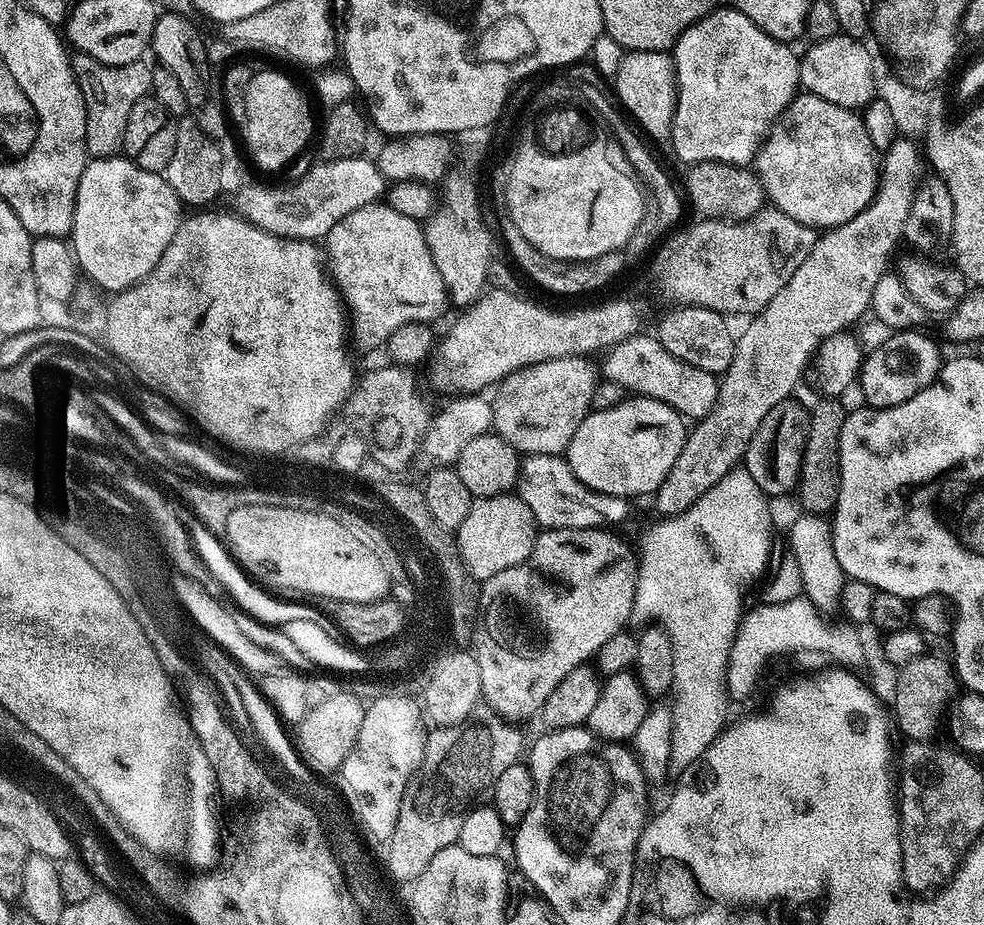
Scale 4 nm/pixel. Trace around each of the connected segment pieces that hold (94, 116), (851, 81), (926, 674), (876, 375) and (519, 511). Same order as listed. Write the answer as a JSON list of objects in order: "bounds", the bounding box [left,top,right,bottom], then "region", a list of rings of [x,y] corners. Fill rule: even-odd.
[{"bounds":[71,54,152,160],"region":[[[83,54],[71,57],[72,73],[82,90],[86,106],[86,150],[89,157],[101,160],[115,156],[124,147],[126,118],[134,110],[134,102],[145,99],[152,91],[151,63],[144,64],[143,59],[129,64],[103,64]]]},{"bounds":[800,34,877,110],"region":[[[843,34],[834,38],[817,40],[807,45],[809,48],[800,56],[800,88],[805,92],[814,94],[826,102],[834,102],[834,106],[863,110],[877,95],[876,79],[877,69],[872,68],[872,52],[863,40],[855,40]]]},{"bounds":[890,655,958,741],"region":[[[928,655],[916,656],[895,673],[896,693],[890,702],[890,708],[894,713],[895,727],[897,724],[901,734],[908,740],[931,741],[935,737],[932,735],[935,734],[936,727],[939,724],[941,727],[946,709],[957,695],[958,681],[951,663],[945,657],[943,660],[940,656]],[[952,695],[954,695],[953,700]],[[894,711],[896,711],[896,716]]]},{"bounds":[858,330,942,408],"region":[[[896,330],[889,340],[884,340],[876,349],[869,351],[864,358],[858,377],[858,389],[864,395],[863,403],[869,408],[889,408],[898,406],[914,394],[926,390],[936,381],[940,372],[942,355],[940,348],[920,330]]]},{"bounds":[454,494,538,576],"region":[[[516,494],[473,499],[466,522],[454,532],[455,547],[464,553],[469,567],[480,576],[492,575],[492,572],[502,574],[510,566],[524,564],[534,550],[537,535],[538,525],[534,514],[530,514],[530,506]]]}]

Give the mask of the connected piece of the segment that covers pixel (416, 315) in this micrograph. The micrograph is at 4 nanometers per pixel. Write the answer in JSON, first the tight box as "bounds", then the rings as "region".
{"bounds":[326,202,449,345],"region":[[[387,202],[367,204],[354,214],[346,214],[338,226],[330,229],[326,237],[326,254],[330,259],[330,274],[334,279],[340,295],[347,307],[356,314],[354,316],[354,332],[365,336],[374,343],[383,345],[398,326],[406,326],[406,322],[436,322],[444,312],[444,304],[449,303],[448,292],[442,282],[442,274],[438,274],[438,266],[434,266],[434,258],[430,254],[430,246],[424,237],[421,221],[400,214]]]}

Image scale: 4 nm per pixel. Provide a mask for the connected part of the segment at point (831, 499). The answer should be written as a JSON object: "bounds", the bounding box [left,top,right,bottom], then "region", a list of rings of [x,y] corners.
{"bounds":[798,398,846,516],"region":[[[832,398],[821,399],[821,404],[811,405],[808,413],[808,433],[802,454],[798,499],[805,513],[824,516],[835,509],[840,493],[840,435],[846,408]]]}

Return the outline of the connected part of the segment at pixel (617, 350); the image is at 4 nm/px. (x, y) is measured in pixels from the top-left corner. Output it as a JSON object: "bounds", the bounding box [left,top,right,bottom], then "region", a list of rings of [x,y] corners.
{"bounds":[602,335,720,421],"region":[[[644,335],[631,336],[607,349],[608,362],[602,368],[603,379],[618,382],[629,393],[666,402],[666,406],[689,421],[703,420],[705,414],[716,405],[716,395],[720,389],[717,373],[698,370],[698,366],[690,366],[690,362],[674,358],[674,354],[670,354],[670,350],[666,350],[655,335]]]}

